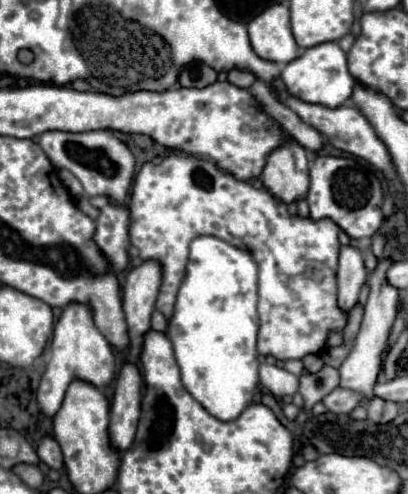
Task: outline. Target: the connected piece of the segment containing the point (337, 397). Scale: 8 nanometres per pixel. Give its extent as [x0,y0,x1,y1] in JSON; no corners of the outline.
[323,388,361,414]

